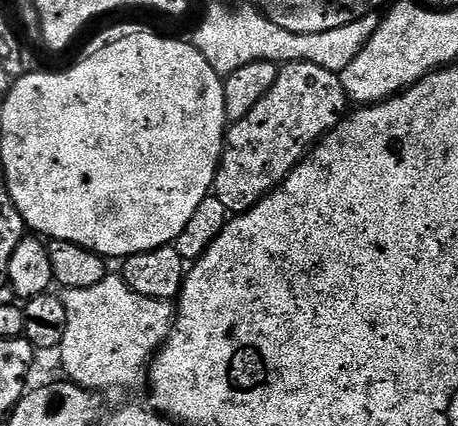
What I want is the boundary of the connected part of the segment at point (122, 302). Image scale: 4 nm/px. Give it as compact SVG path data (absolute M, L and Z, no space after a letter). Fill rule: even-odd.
M107 276L104 280L100 280L100 284L92 284L92 288L80 288L79 290L62 290L60 297L64 300L64 308L68 308L68 328L64 328L64 340L60 347L60 355L62 354L62 370L67 379L75 382L78 386L82 386L85 390L101 392L105 386L130 386L138 377L147 373L148 367L154 361L154 356L158 349L166 343L166 338L170 334L170 330L174 327L174 315L176 306L173 301L165 302L164 300L156 300L148 296L140 296L136 292L132 292L132 288L128 288L128 284L121 276Z

